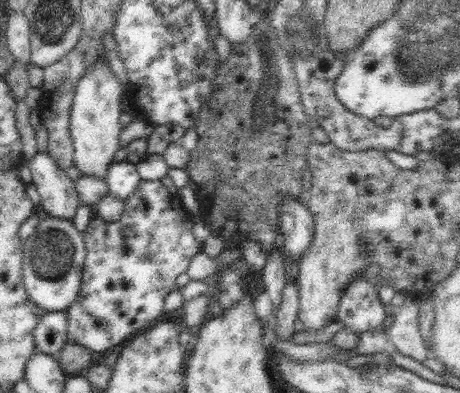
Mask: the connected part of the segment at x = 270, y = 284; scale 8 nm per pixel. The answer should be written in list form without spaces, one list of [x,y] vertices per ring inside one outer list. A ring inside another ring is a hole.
[[[276,245],[274,251],[268,254],[266,267],[264,267],[262,271],[264,291],[269,295],[272,301],[272,315],[276,315],[277,313],[277,309],[282,301],[284,287],[287,283],[284,261],[285,260],[282,259],[282,255],[280,255],[280,251],[278,251]]]

